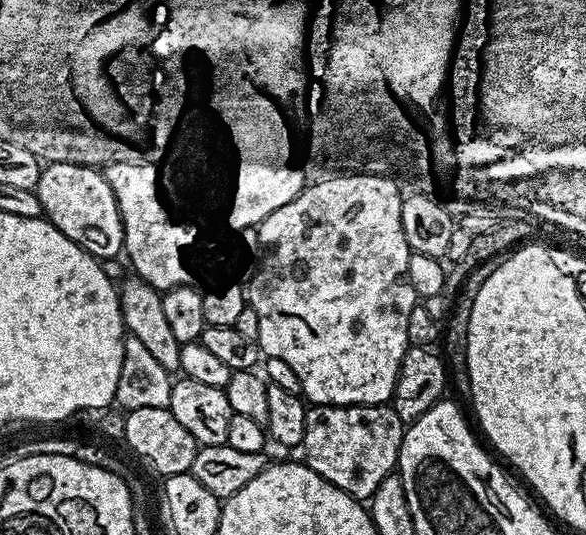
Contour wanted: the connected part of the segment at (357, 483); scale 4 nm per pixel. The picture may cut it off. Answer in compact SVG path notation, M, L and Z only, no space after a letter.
M310 404L305 411L305 434L301 440L303 450L305 449L305 457L303 456L304 464L315 470L320 477L327 479L335 487L339 487L343 491L347 491L347 495L358 499L372 498L373 493L379 487L379 483L383 483L383 479L387 479L389 473L394 472L397 468L397 460L399 459L399 451L403 443L403 435L405 434L407 425L399 419L399 415L395 415L392 404L384 405L315 405Z

